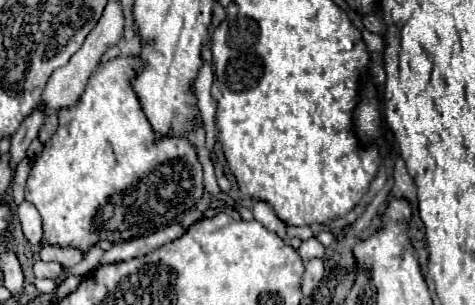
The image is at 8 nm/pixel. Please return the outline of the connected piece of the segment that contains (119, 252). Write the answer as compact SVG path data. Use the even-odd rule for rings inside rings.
M170 224L146 238L134 238L134 240L126 240L126 242L118 242L114 244L108 252L104 252L102 264L114 264L114 262L122 262L122 260L130 260L130 258L138 258L144 256L172 240L176 240L178 236L184 234L184 228L180 224Z

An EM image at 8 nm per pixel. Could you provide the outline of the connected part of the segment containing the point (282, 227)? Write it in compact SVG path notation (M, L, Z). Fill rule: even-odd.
M254 202L252 212L254 212L254 218L256 218L258 222L262 222L268 230L272 230L272 232L276 232L280 238L288 240L286 224L284 224L276 214L274 214L274 210L272 210L266 202Z

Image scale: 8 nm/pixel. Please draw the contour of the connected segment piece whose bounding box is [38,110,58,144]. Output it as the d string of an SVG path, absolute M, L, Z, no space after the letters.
M50 110L50 114L46 116L46 122L44 122L44 126L40 128L40 136L38 136L38 140L44 144L44 142L48 142L50 140L50 136L56 132L56 128L58 128L58 116L56 116L56 112L54 110Z

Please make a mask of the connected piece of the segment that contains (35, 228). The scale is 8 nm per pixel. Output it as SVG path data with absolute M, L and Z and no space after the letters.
M22 202L18 206L18 218L24 230L24 236L30 244L40 244L42 240L42 218L32 202Z

